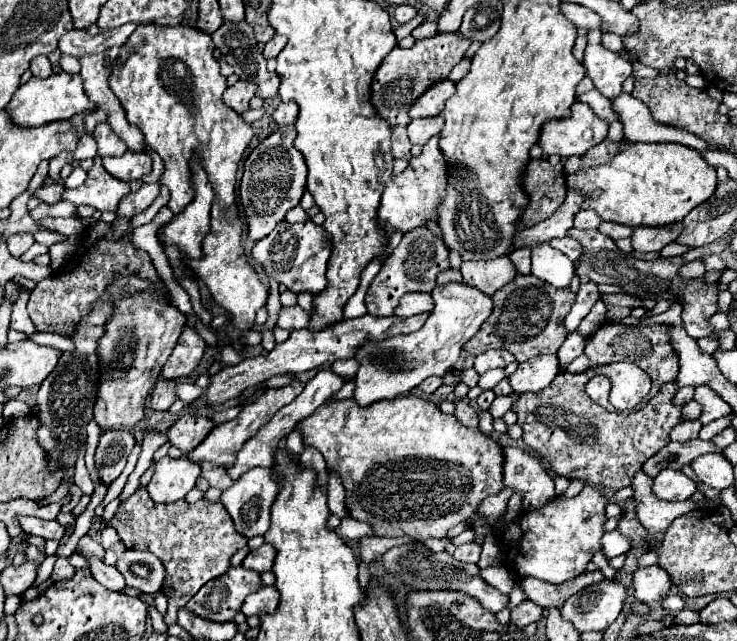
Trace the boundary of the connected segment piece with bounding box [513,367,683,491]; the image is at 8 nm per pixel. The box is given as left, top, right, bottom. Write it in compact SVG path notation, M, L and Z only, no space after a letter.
M589 367L583 373L559 373L545 391L521 395L513 405L517 423L523 427L523 441L535 449L557 475L583 479L595 485L623 489L631 485L643 463L667 445L669 433L683 421L683 407L673 403L677 381L665 383L661 391L637 413L611 413L597 405L587 393L587 379L601 375L599 367Z

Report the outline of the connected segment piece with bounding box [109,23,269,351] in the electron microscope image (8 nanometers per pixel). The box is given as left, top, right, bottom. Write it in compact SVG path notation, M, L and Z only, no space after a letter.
M151 23L137 27L125 45L133 49L133 53L125 65L113 65L109 85L127 113L127 121L143 133L145 143L157 151L165 163L159 183L171 191L167 207L173 215L179 215L179 211L193 201L195 191L189 167L193 157L199 159L213 185L215 201L211 207L211 229L201 243L203 257L185 259L185 265L197 279L203 279L213 301L231 315L225 343L243 351L245 343L241 337L253 329L255 313L269 297L267 285L261 283L257 271L247 261L241 241L245 223L241 223L235 205L237 167L255 131L221 99L227 89L227 79L219 73L219 63L213 57L211 35L185 23L177 27L157 27Z

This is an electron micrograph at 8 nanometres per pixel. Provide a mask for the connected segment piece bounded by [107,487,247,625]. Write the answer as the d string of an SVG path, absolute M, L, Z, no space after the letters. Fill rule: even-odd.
M139 487L129 499L121 501L113 519L107 521L127 549L141 549L157 555L165 565L165 581L161 591L169 599L165 623L177 621L177 611L183 607L207 581L223 575L231 563L231 555L247 545L243 535L235 533L233 521L221 503L209 503L205 499L197 503L177 501L171 505L157 505L145 487Z

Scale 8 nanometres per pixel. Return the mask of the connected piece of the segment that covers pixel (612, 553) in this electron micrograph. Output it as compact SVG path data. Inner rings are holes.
M611 531L611 533L605 533L603 539L603 553L607 559L613 559L617 555L623 555L631 549L631 543L625 539L625 535L621 535L619 531Z

